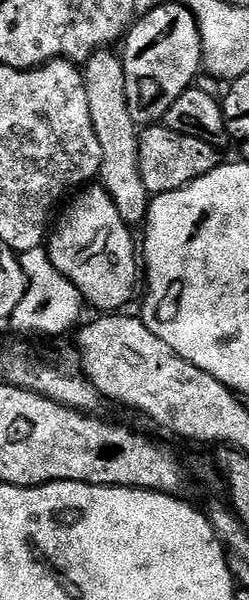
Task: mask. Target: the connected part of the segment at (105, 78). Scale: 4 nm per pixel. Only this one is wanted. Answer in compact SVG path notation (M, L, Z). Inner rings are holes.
M109 48L99 49L84 63L87 105L91 107L91 124L95 124L95 136L99 136L99 148L103 148L100 185L111 196L115 208L119 208L119 216L131 228L137 228L149 216L151 196L143 184L143 176L139 176L139 124L127 108L125 63L113 52Z

